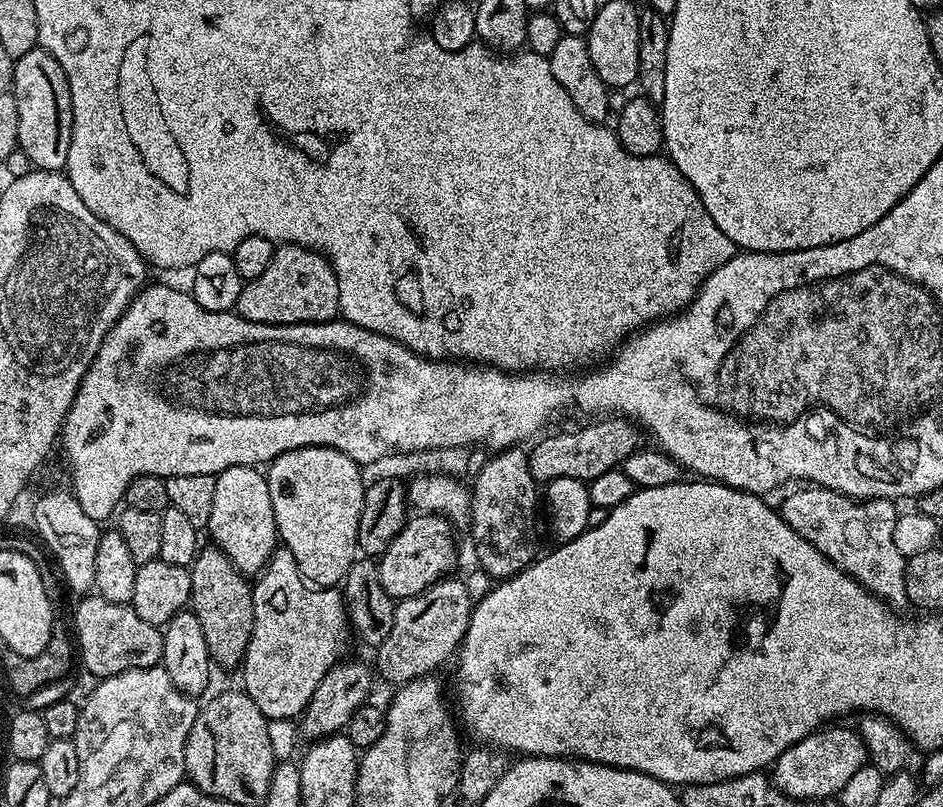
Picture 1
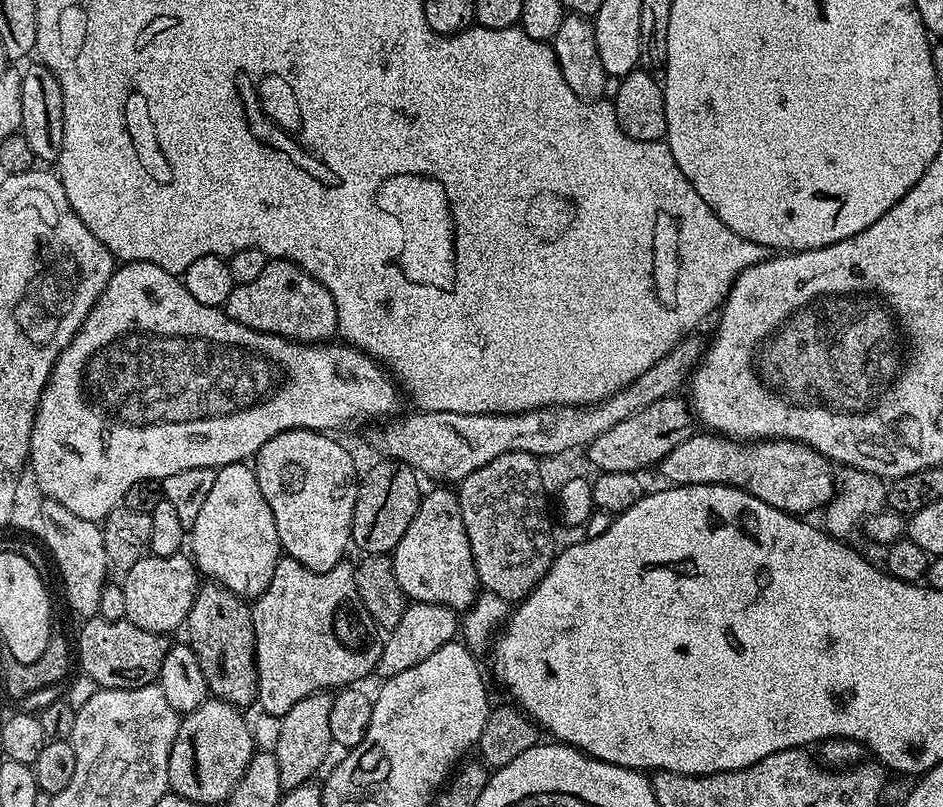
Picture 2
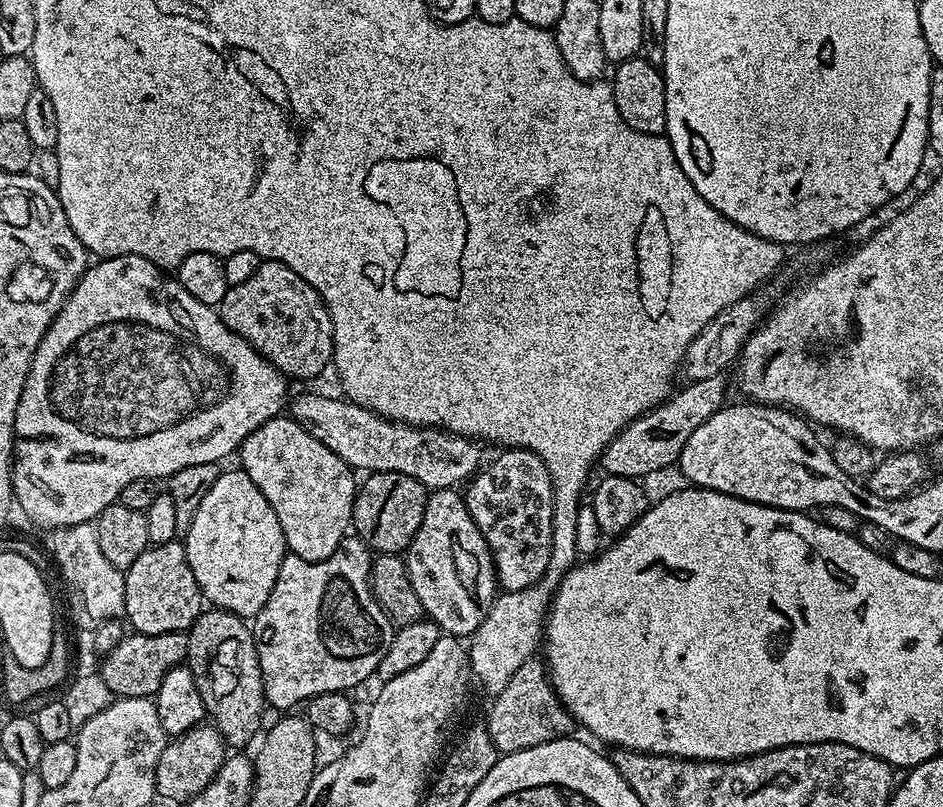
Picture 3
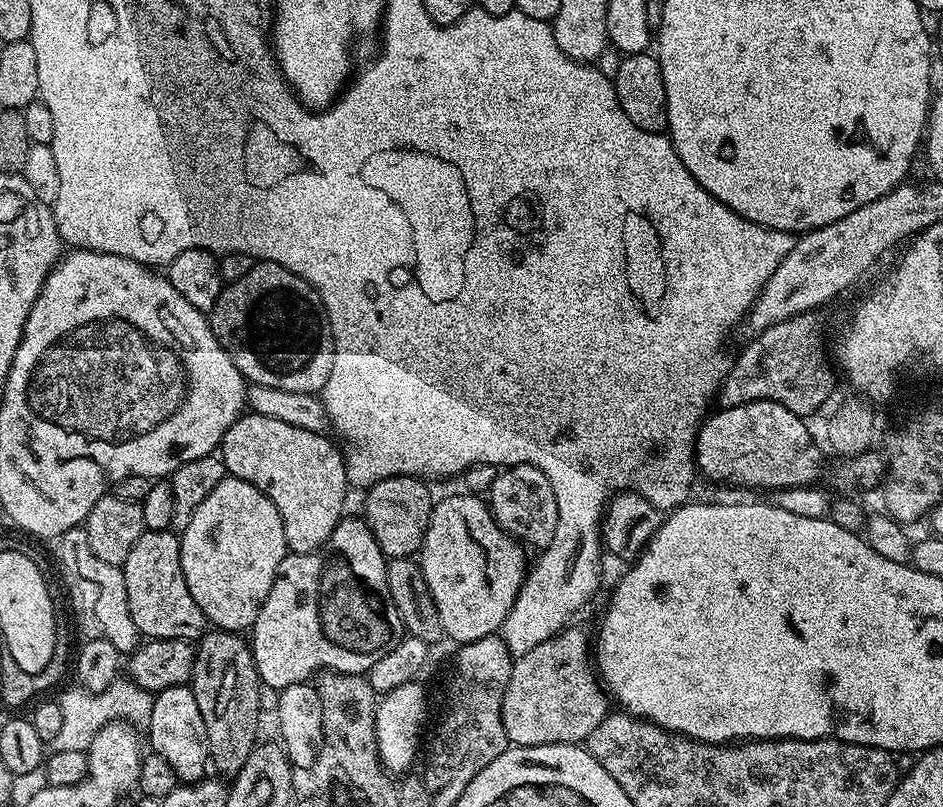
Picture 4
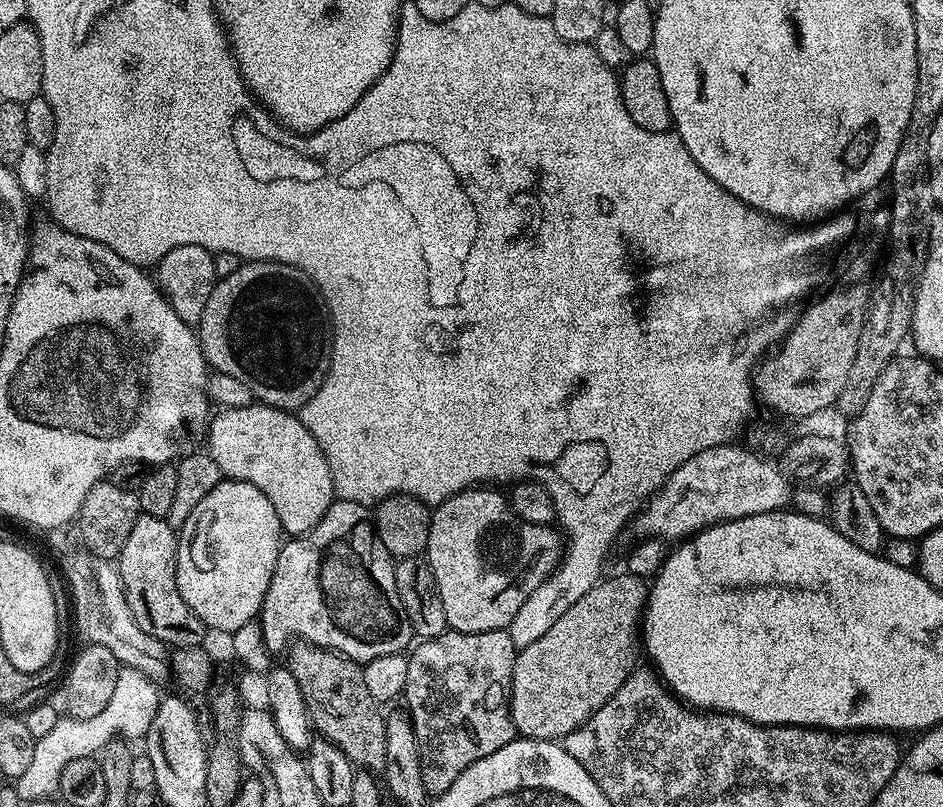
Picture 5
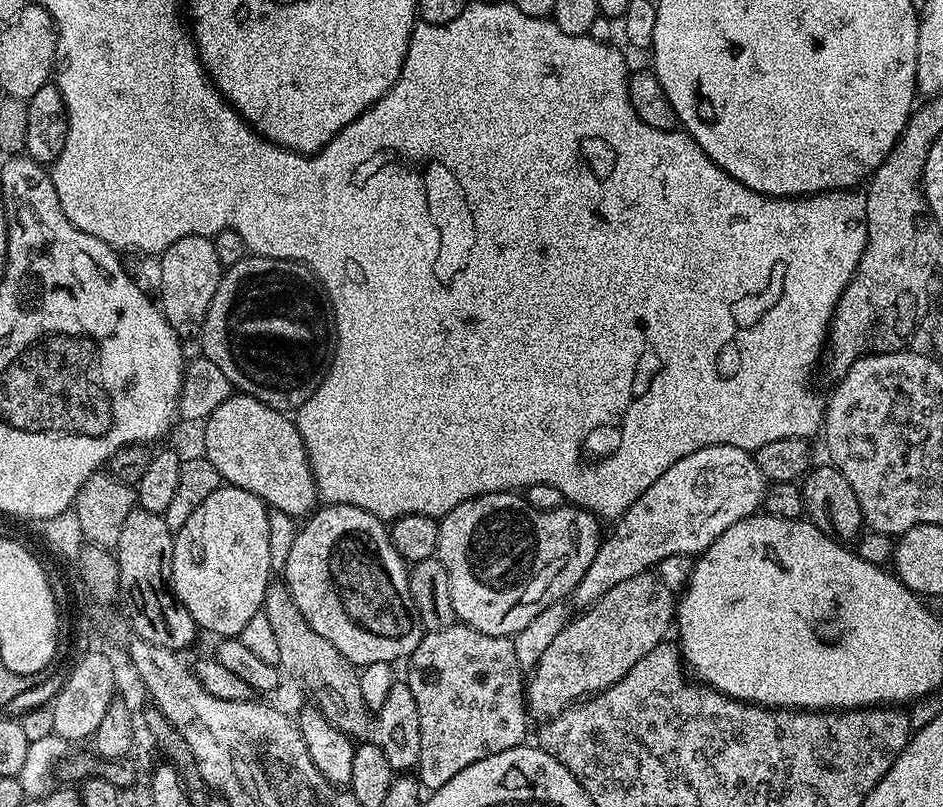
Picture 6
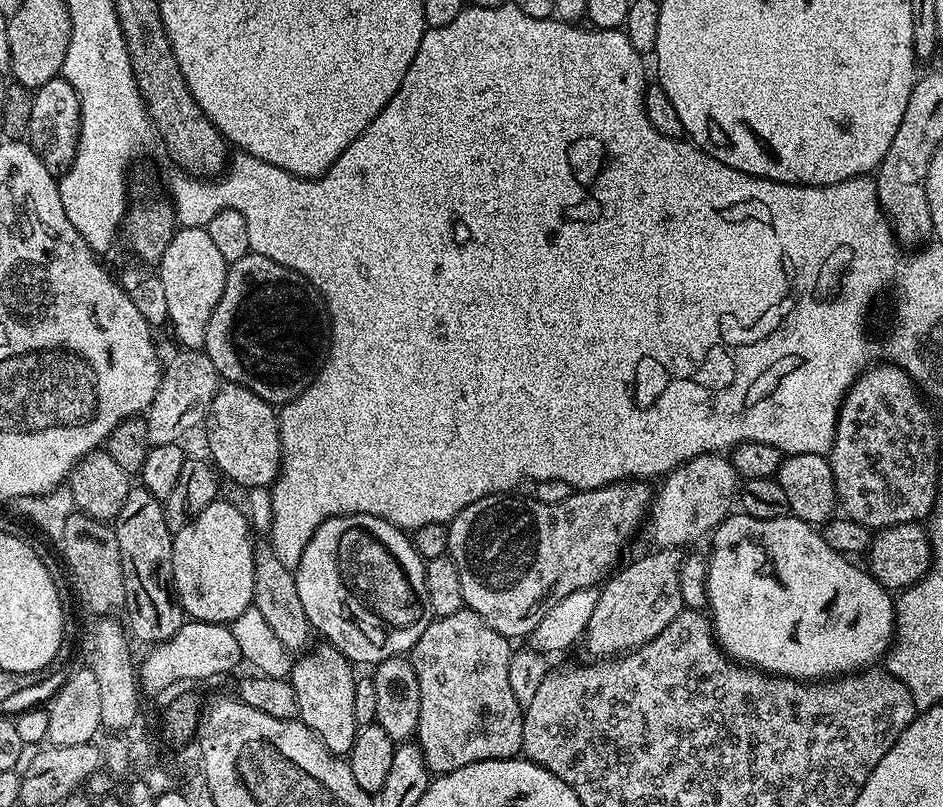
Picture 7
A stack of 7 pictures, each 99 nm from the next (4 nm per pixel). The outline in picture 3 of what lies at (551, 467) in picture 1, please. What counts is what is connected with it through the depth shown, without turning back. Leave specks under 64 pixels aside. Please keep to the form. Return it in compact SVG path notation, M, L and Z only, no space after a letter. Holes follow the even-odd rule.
M723 375L714 378L702 378L702 382L688 382L684 389L668 397L664 403L652 408L646 415L638 417L612 439L598 464L609 476L630 476L645 478L660 472L677 463L682 454L682 446L686 446L690 434L706 422L718 409L725 407L724 395L728 392L728 384Z

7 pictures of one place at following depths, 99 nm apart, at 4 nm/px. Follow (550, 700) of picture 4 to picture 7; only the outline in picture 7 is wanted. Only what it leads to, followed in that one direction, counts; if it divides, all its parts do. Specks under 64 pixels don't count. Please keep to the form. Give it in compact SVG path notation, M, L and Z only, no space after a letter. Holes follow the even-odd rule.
M656 548L649 556L638 557L633 564L625 563L600 588L598 606L594 606L594 614L590 614L588 628L582 637L583 647L588 647L592 655L589 657L612 658L633 652L658 638L658 634L674 622L676 615L685 611L682 586L678 584L681 559L679 548Z

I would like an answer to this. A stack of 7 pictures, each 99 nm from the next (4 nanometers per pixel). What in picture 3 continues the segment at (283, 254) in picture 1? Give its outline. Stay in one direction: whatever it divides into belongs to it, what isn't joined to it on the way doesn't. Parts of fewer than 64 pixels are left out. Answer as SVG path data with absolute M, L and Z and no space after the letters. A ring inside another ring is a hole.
M265 260L246 282L228 288L218 305L222 322L258 350L285 378L312 380L333 363L332 319L324 299L290 266Z

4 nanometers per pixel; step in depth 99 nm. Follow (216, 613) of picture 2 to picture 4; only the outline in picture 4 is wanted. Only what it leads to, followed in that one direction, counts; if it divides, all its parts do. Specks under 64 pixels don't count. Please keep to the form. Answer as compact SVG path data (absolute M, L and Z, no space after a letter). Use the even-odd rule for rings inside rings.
M210 630L196 646L195 668L190 687L205 723L209 761L219 775L233 777L246 764L258 737L261 687L251 647L237 633Z

